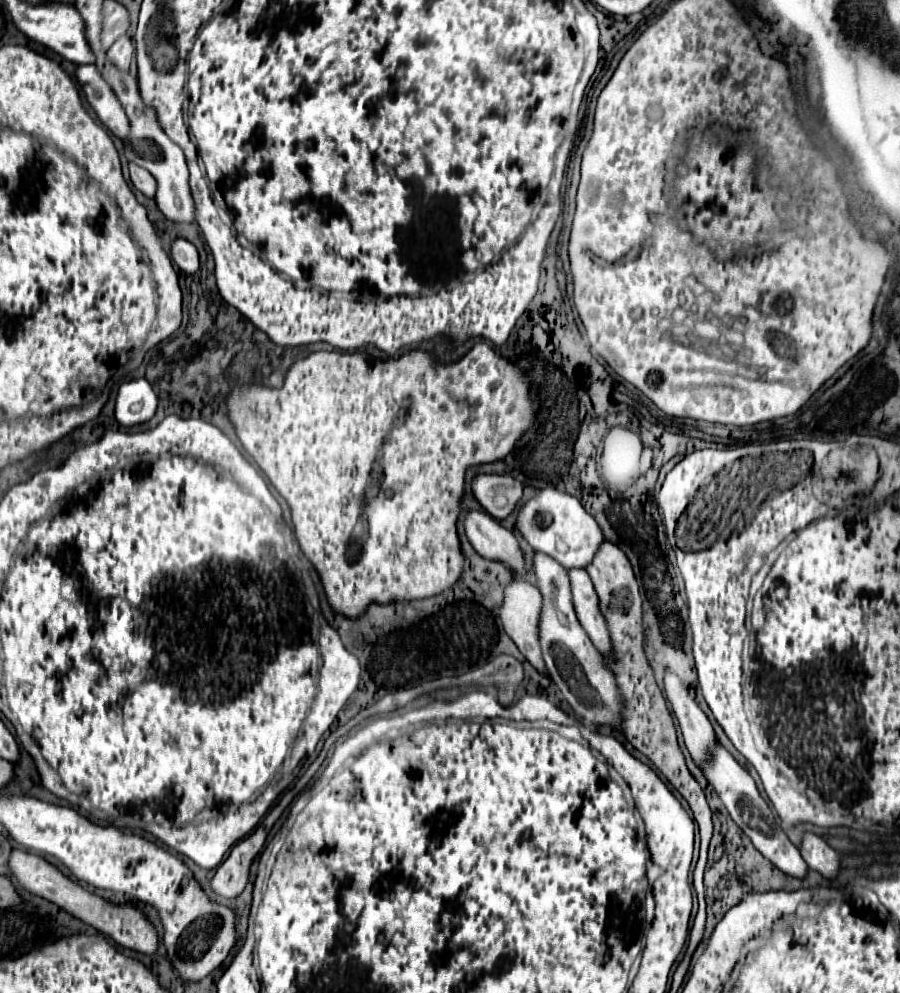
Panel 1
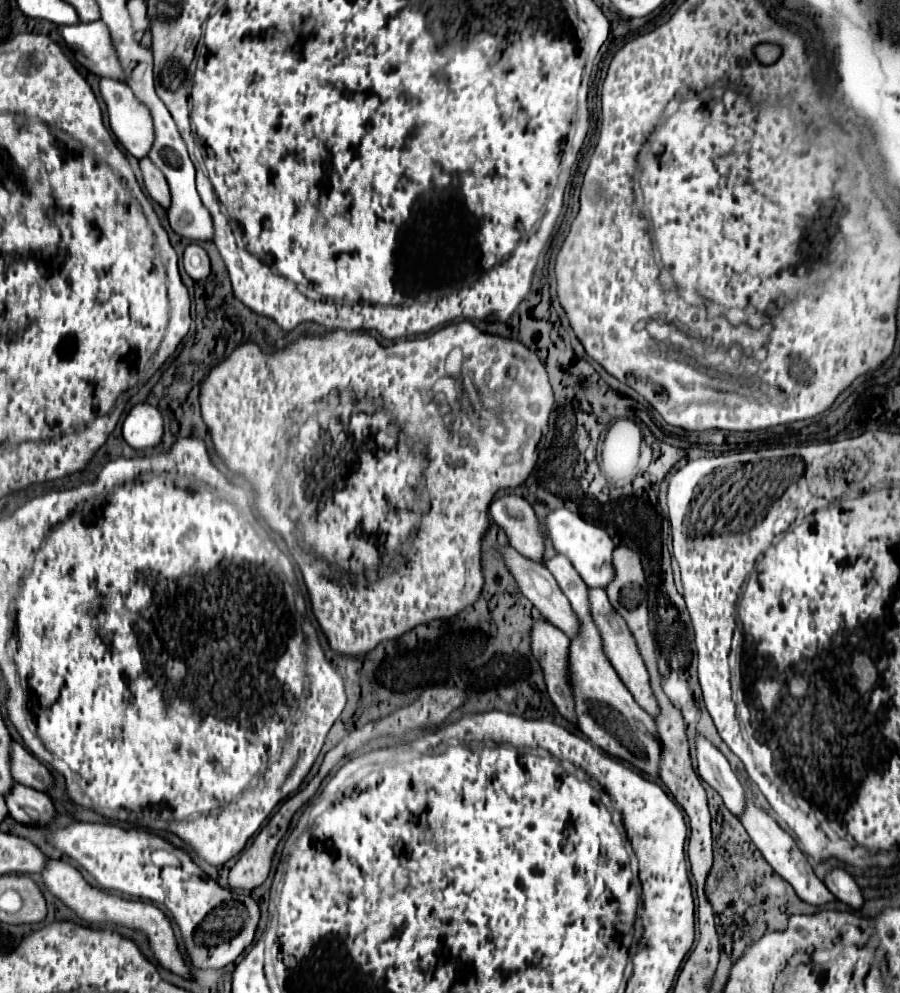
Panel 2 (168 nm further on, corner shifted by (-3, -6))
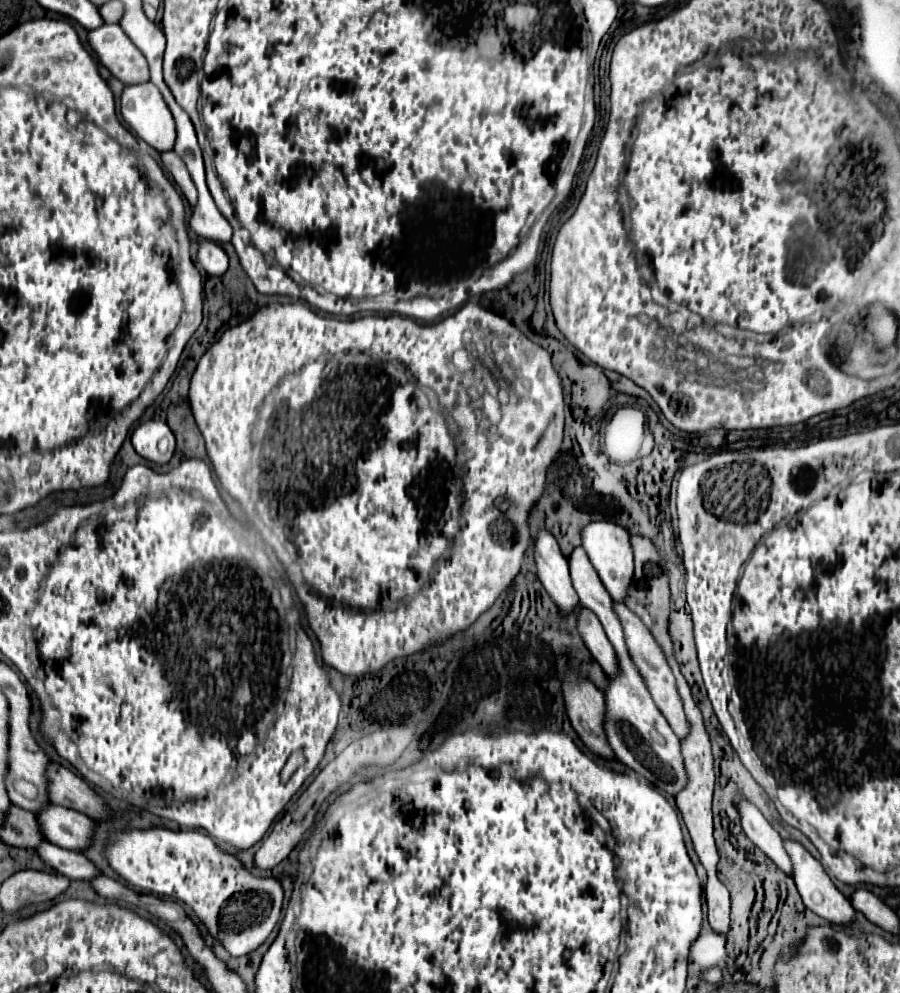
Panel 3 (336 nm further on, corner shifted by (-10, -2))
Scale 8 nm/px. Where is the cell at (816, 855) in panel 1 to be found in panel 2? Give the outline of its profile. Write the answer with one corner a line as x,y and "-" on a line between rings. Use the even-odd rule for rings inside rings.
841,868
833,870
827,874
825,878
825,886
829,888
829,892
839,898
843,904
859,910
863,906
863,894
861,894
861,888
857,886
857,882

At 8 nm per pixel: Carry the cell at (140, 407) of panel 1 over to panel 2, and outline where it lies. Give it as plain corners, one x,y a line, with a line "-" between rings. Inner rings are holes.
137,404
123,422
123,438
133,450
147,450
161,444
163,416
157,408

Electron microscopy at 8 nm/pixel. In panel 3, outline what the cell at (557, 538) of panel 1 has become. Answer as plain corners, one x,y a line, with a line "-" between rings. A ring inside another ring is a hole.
590,522
580,530
580,538
582,538
582,548
586,550
594,570
598,572
604,588
608,590
608,594
612,596
612,600
622,602
626,596
626,588
632,580
632,572
634,572
634,562
632,562
632,548
630,548
630,534
612,522

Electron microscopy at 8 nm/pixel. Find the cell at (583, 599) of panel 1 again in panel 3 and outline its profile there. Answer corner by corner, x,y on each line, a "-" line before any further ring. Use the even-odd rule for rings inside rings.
614,602
614,612
618,614
620,622
622,622
622,630
624,630
624,640
626,640
626,646
628,646
628,654
634,662
634,666
638,668
644,684
648,686
650,694
652,694
652,700
656,702
658,710
666,716
668,724
672,726
674,734
678,738
684,738
688,734
688,720
684,716
684,710
682,710
682,702
680,702
680,696
676,692
676,684
674,684
674,676
672,676
672,670
670,666
666,664
666,658
660,650
660,646
656,644
654,636
648,632
648,628
642,624
640,618
634,616
634,612
630,612
622,602

